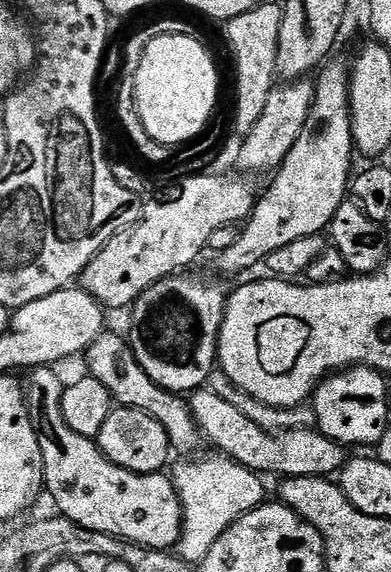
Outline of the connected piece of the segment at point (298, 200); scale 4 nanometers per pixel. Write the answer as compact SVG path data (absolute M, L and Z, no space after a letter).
M340 62L327 66L319 71L320 80L315 83L316 99L302 136L294 148L290 148L279 170L275 171L273 178L276 179L269 184L268 191L259 195L243 223L238 240L234 240L234 248L226 248L215 255L216 266L222 273L244 274L259 262L261 265L270 252L278 252L278 248L294 240L302 240L302 236L323 235L334 212L338 212L340 205L349 197L354 159L352 117L348 111L350 70Z

